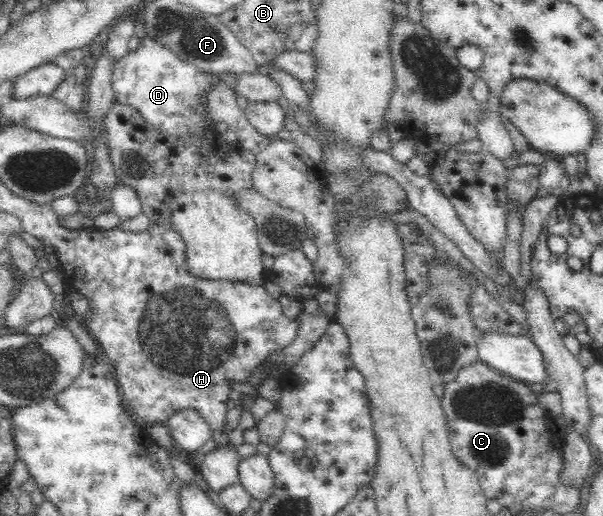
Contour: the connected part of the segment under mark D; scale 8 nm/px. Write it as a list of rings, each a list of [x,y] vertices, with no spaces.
[[[148,36],[141,39],[139,47],[134,53],[129,52],[113,65],[111,77],[115,101],[133,107],[154,129],[166,135],[175,135],[180,139],[198,135],[206,129],[214,129],[215,123],[210,118],[206,118],[204,107],[206,107],[208,100],[204,98],[202,93],[208,91],[208,89],[211,93],[220,81],[223,81],[232,90],[236,89],[236,73],[225,71],[217,74],[198,70],[198,67],[182,61],[166,46],[162,46],[154,38]]]

